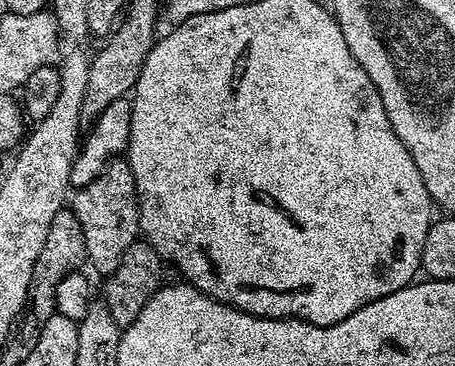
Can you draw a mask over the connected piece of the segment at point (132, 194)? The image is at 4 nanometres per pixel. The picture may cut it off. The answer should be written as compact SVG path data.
M127 159L109 160L92 182L83 188L75 189L70 200L70 211L82 226L87 263L89 265L92 263L101 272L101 277L107 278L114 270L118 270L118 262L122 262L122 254L126 254L126 250L131 244L137 243L141 235L136 183Z

